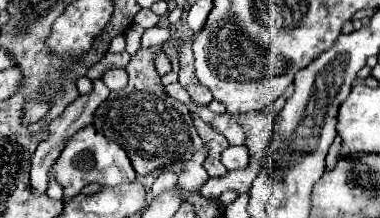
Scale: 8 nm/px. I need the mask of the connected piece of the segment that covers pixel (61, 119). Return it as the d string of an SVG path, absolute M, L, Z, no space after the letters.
M95 79L91 93L79 95L79 97L77 97L73 103L69 103L69 105L65 107L65 111L49 125L49 137L45 139L45 143L41 143L41 147L37 147L37 151L35 151L33 159L31 159L31 183L33 183L33 189L35 189L35 191L45 193L45 189L47 189L47 169L49 169L49 165L51 165L51 163L57 159L57 155L63 151L63 147L65 147L65 143L67 143L67 139L69 139L71 135L75 135L75 133L77 133L79 129L83 129L85 125L91 125L91 121L93 121L93 111L107 99L109 93L111 93L111 91L105 87L105 83L99 81L99 79Z

